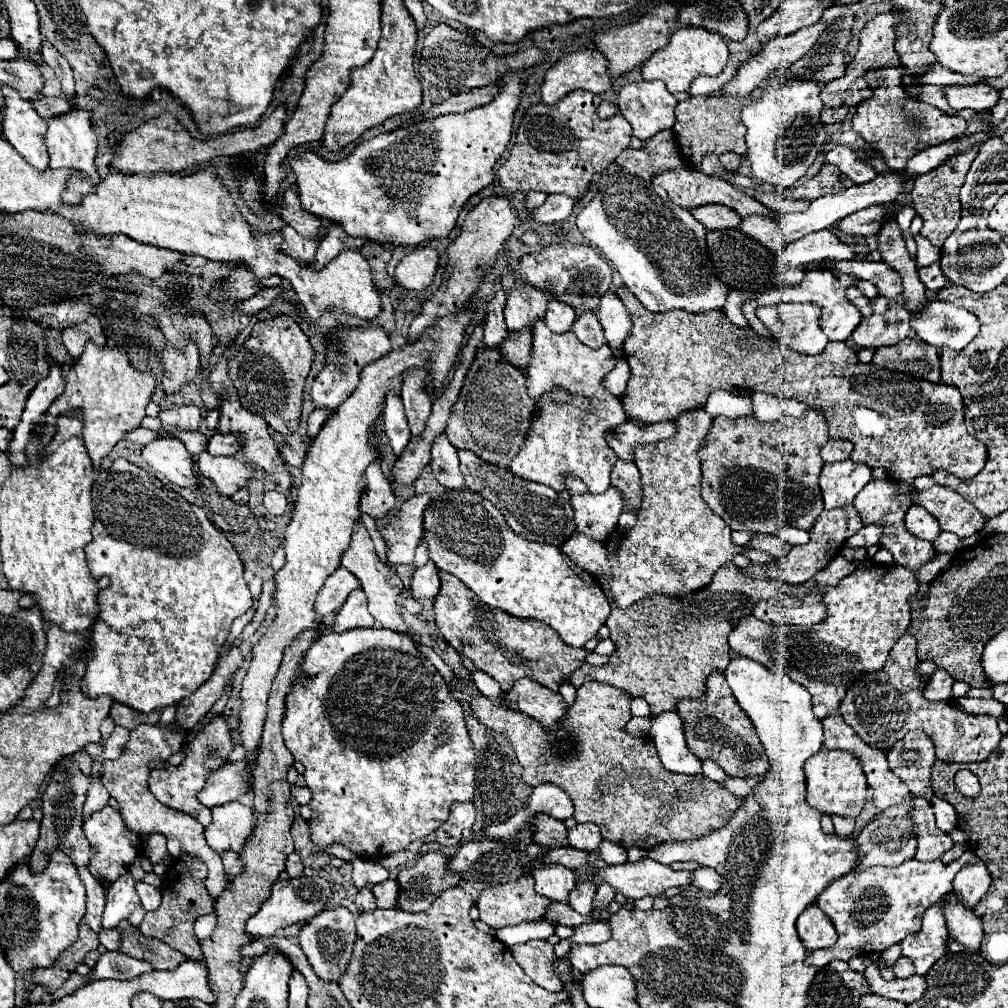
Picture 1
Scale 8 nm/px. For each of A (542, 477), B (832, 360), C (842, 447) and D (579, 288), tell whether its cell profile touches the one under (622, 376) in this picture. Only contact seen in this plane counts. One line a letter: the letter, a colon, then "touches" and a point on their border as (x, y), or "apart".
A: touches (606, 375)
B: touches (629, 375)
C: apart
D: apart

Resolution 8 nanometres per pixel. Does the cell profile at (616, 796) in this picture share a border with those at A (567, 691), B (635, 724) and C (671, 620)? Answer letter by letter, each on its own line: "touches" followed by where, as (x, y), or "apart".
A: touches (575, 698)
B: touches (630, 733)
C: touches (606, 683)

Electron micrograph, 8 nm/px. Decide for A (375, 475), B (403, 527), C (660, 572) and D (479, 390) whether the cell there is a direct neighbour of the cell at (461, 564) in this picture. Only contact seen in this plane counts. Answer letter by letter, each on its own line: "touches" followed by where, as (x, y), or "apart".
A: apart
B: touches (422, 518)
C: touches (576, 563)
D: apart

